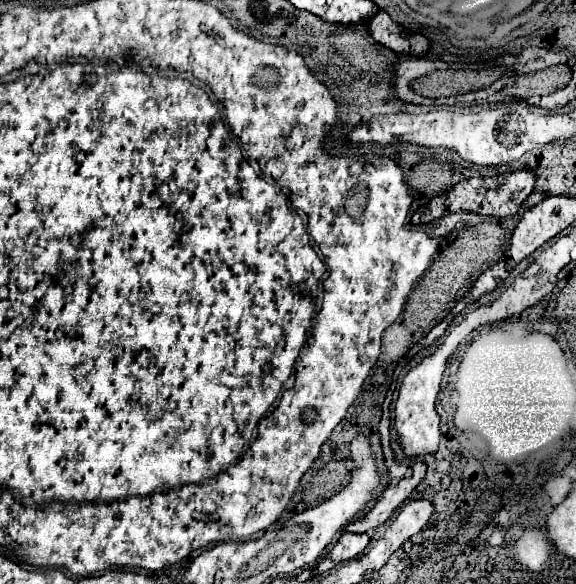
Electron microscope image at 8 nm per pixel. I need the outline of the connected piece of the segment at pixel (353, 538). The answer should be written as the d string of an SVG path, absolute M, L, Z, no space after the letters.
M342 534L338 538L338 542L334 544L334 548L330 550L330 558L332 558L334 564L352 560L360 552L364 552L364 548L368 546L368 542L370 542L368 534L360 534L360 536L358 534Z

